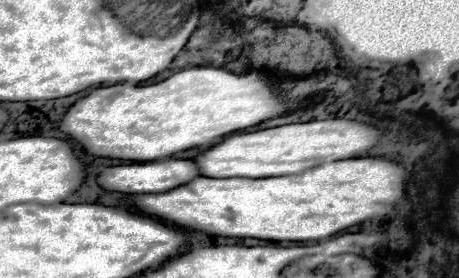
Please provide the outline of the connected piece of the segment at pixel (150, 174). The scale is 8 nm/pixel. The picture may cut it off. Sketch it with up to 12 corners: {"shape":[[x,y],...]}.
{"shape":[[191,160],[103,168],[97,184],[121,194],[167,192],[199,176]]}

